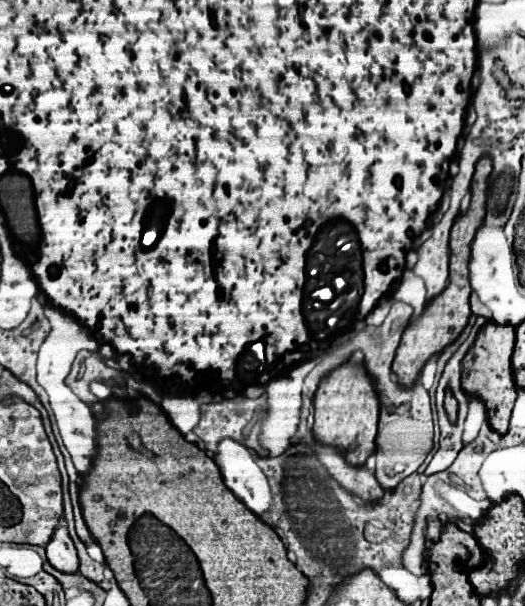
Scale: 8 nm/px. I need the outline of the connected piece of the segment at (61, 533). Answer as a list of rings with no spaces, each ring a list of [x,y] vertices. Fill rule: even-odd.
[[[57,527],[53,539],[45,547],[47,561],[61,573],[77,573],[79,571],[79,557],[75,545],[65,527]]]

